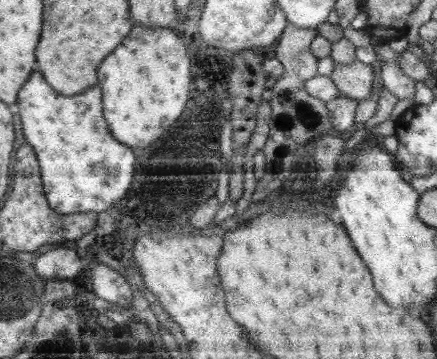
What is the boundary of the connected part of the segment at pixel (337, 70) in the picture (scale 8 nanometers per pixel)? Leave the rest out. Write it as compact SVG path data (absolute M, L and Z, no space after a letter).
M356 60L353 64L336 63L329 78L343 96L361 101L371 96L375 72L369 63Z

